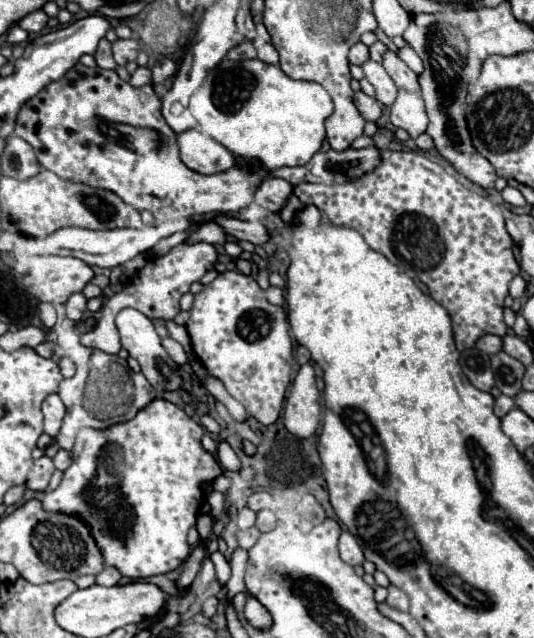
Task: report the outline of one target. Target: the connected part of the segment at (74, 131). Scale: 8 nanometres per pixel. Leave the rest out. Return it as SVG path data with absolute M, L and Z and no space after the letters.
M82 64L72 66L60 80L50 82L42 88L36 96L22 104L16 120L16 136L26 140L34 152L38 162L52 170L54 174L62 176L64 180L82 180L82 184L90 184L94 188L106 188L116 192L126 204L134 206L136 210L148 210L154 214L158 222L162 220L176 220L176 218L190 218L190 216L204 216L210 212L226 214L238 212L246 208L254 200L254 190L264 176L278 176L290 182L292 186L300 182L322 182L322 184L344 184L356 180L358 176L370 172L378 166L378 148L362 148L362 150L344 150L344 152L318 152L306 166L296 168L254 168L254 170L240 170L230 168L226 172L218 172L212 176L202 176L192 172L178 160L178 146L176 146L176 132L162 120L160 114L160 98L152 90L150 84L142 88L134 88L124 82L114 70L102 68L88 68Z

